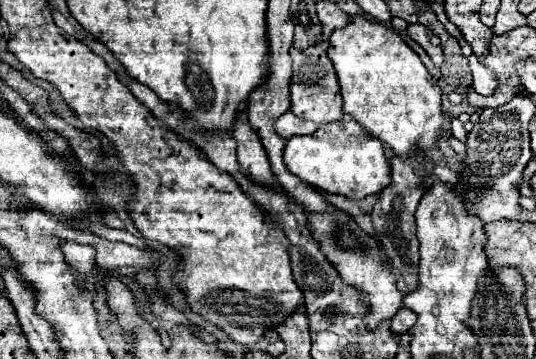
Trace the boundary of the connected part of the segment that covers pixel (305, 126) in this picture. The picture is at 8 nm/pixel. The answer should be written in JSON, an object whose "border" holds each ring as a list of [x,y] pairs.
{"border":[[[285,112],[283,116],[279,116],[275,120],[275,132],[281,136],[281,138],[291,138],[293,134],[313,134],[319,126],[315,122],[307,122],[307,120],[301,120],[297,118],[293,112]]]}

